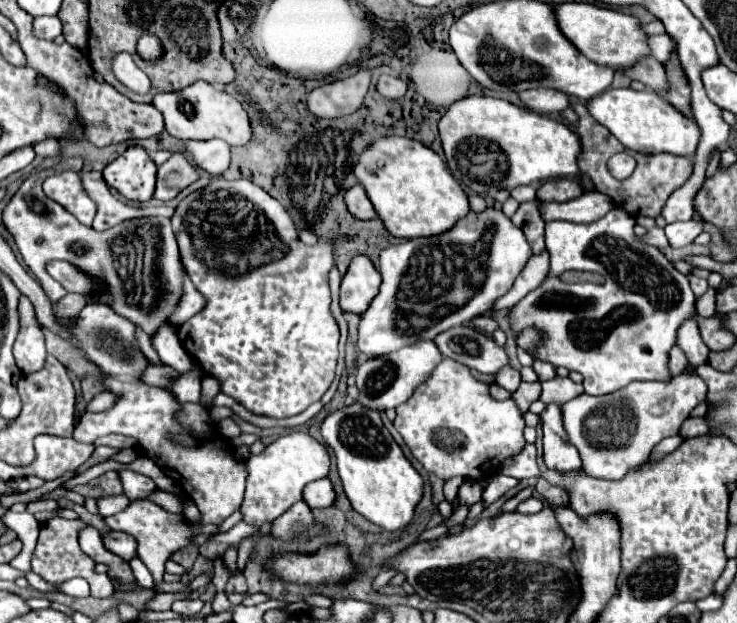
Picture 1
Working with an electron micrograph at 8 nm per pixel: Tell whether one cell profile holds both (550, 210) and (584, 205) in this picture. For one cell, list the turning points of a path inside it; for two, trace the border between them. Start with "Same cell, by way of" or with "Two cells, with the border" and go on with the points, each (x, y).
Same cell, by way of (567, 209)

